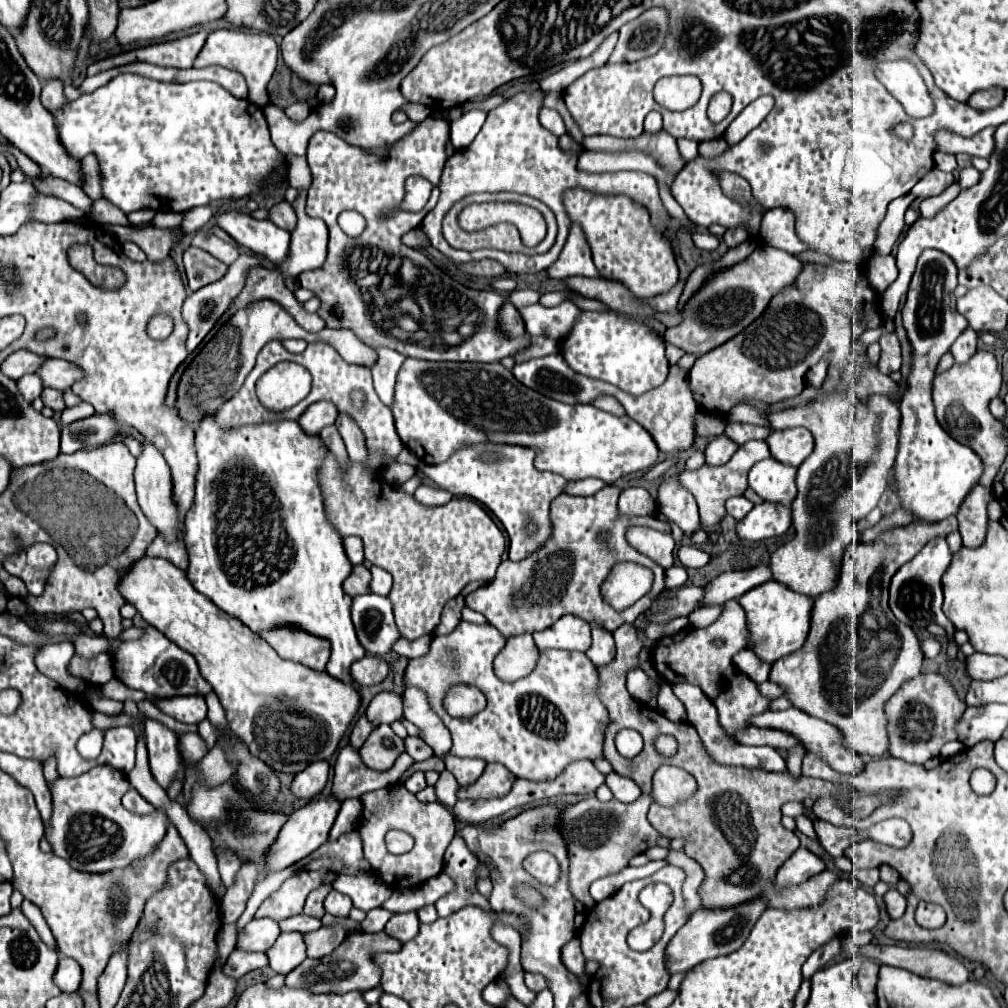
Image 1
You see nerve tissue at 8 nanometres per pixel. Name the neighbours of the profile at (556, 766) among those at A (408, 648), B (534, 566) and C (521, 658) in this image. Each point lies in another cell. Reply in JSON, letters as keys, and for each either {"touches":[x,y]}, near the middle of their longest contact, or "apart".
{"A":{"touches":[426,652]},"B":{"touches":[497,630]},"C":{"touches":[514,680]}}

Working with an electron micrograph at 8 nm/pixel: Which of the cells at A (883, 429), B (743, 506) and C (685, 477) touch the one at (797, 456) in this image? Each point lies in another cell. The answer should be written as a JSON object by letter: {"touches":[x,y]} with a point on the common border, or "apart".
{"A":{"touches":[809,432]},"B":"apart","C":{"touches":[768,447]}}

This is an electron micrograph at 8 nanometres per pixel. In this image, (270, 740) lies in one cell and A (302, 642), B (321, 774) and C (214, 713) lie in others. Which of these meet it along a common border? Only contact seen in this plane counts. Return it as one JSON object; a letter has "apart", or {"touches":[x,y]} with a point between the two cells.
{"A":{"touches":[286,658]},"B":{"touches":[310,764]},"C":{"touches":[223,709]}}

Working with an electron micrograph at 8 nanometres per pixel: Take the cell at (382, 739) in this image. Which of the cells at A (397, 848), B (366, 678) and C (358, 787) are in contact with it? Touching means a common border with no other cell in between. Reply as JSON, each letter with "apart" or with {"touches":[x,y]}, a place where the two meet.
{"A":"apart","B":"apart","C":{"touches":[374,768]}}

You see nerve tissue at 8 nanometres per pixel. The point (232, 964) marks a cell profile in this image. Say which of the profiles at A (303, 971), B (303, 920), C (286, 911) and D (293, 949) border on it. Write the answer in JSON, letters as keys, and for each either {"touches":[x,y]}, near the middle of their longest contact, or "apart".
{"A":"apart","B":"apart","C":"apart","D":{"touches":[267,958]}}

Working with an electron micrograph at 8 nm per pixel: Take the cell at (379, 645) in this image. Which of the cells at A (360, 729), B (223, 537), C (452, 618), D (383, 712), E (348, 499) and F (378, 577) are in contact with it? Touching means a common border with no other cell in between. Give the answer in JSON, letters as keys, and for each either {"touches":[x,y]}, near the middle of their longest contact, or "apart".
{"A":"apart","B":{"touches":[354,628]},"C":"apart","D":"apart","E":{"touches":[393,616]},"F":{"touches":[377,594]}}

